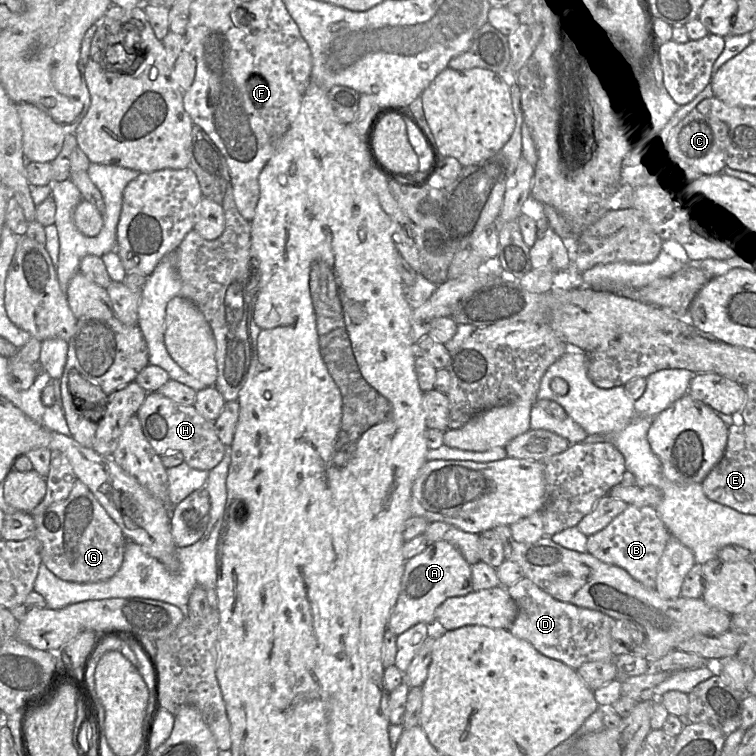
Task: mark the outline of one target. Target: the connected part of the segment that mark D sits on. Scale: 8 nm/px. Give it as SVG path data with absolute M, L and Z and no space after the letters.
M527 577L507 587L507 591L518 607L517 617L509 628L515 637L528 641L541 654L561 661L575 670L586 662L614 662L615 656L611 651L614 618L601 611L558 600Z

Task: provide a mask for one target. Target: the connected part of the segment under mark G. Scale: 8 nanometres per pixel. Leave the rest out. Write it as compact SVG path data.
M76 480L67 498L32 516L34 537L41 545L42 563L58 578L76 583L94 583L108 580L120 569L128 539L80 480Z

